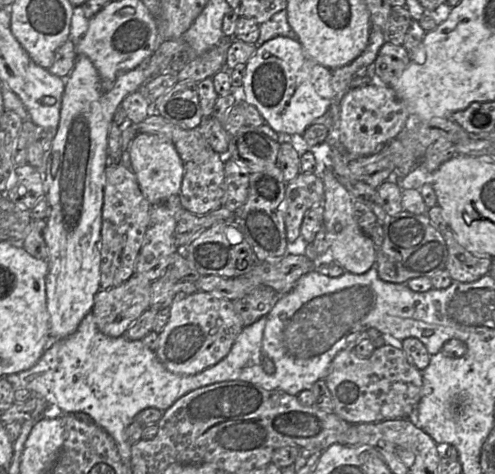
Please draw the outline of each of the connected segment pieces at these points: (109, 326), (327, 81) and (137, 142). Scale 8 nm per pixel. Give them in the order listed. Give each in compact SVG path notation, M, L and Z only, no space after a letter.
M134 274L123 284L100 289L92 314L97 328L109 337L123 336L126 330L150 307L151 281Z
M276 36L260 45L246 63L242 88L244 99L253 105L277 133L302 135L314 120L330 108L333 98L331 70L311 59L297 39Z
M138 133L130 143L128 151L131 170L151 205L159 204L170 196L179 195L185 166L170 139L161 135Z

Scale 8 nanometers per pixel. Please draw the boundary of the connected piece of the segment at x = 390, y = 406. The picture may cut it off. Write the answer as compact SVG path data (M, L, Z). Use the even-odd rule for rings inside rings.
M389 345L377 347L367 359L358 357L355 348L340 351L325 381L334 400L334 413L350 424L409 419L422 396L422 371L410 363L402 349Z

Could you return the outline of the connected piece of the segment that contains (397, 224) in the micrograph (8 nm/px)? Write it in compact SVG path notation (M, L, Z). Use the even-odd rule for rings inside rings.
M408 211L387 217L384 225L384 241L377 250L376 265L381 280L395 284L407 284L413 278L433 278L446 269L448 248L442 234L434 227L427 214Z

